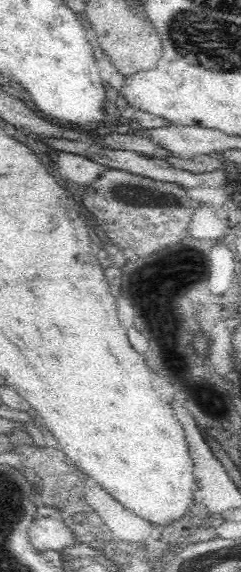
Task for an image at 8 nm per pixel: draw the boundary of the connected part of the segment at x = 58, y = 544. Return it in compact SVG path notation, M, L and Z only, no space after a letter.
M58 514L34 520L29 529L32 546L42 551L60 551L74 546L78 541L76 532L66 525L68 523L64 522Z

